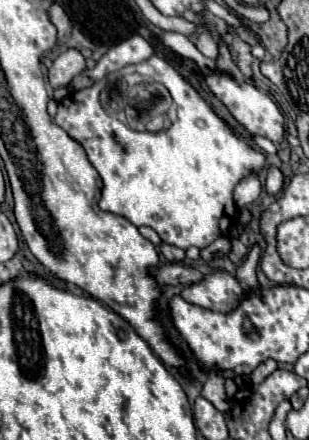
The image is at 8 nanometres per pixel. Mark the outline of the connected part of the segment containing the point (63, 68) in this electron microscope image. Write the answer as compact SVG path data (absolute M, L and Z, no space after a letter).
M67 48L53 60L53 66L49 68L49 84L51 88L67 86L83 70L85 70L83 54L77 48Z

